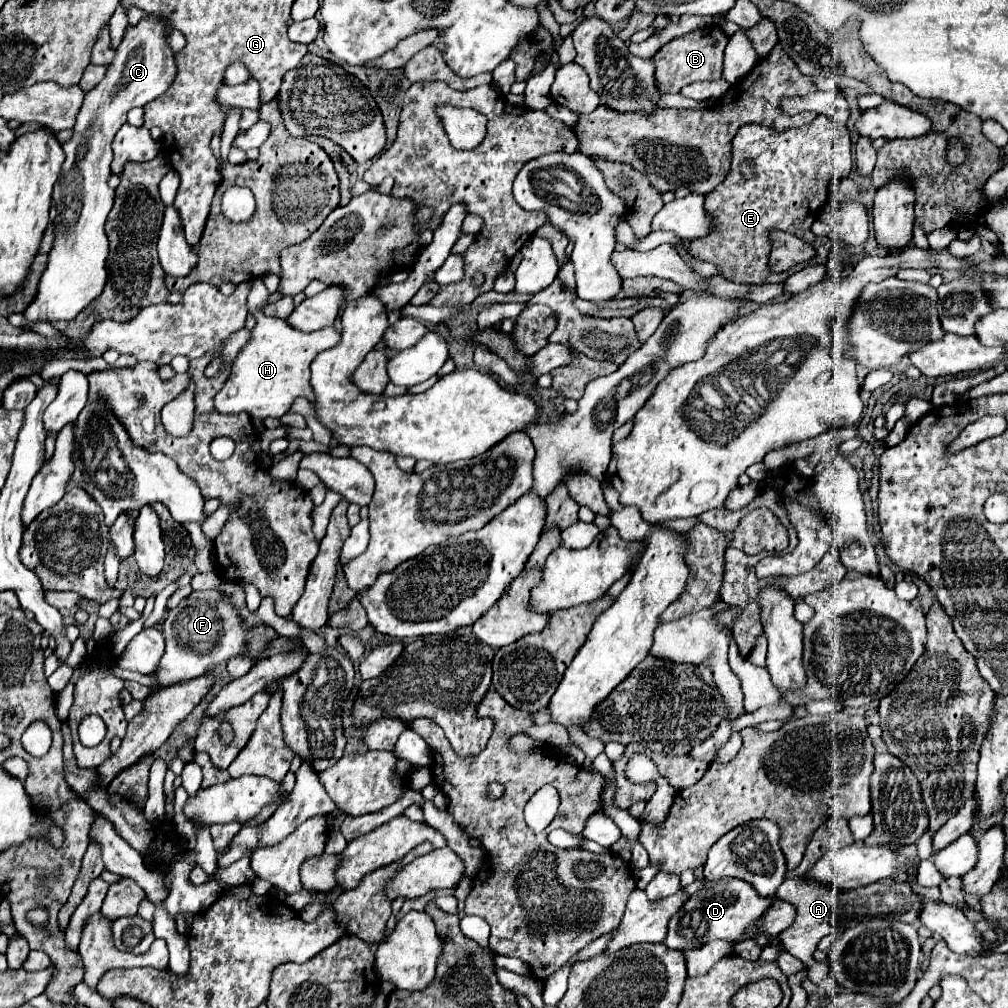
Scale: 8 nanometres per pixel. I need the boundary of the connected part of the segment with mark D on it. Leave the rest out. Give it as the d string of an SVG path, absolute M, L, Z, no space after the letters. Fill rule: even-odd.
M729 877L715 881L713 885L693 893L689 901L685 901L685 905L671 917L665 945L669 949L689 951L715 939L737 943L745 939L747 927L753 925L769 905L771 901L767 897L761 897L747 881L729 879Z

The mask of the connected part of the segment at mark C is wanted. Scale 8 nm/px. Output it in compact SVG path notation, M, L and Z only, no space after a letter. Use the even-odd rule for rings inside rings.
M151 13L137 25L127 25L123 41L117 47L117 55L107 67L105 79L85 97L73 127L73 137L63 145L67 159L53 191L53 201L57 207L57 217L53 219L55 241L49 251L47 269L39 279L37 293L31 305L23 311L27 325L37 321L53 323L75 319L79 311L103 291L107 281L105 259L109 253L105 221L115 197L115 191L107 185L113 161L111 141L119 127L127 121L127 113L133 107L143 107L145 103L157 99L173 83L177 65L167 41L169 31L171 27L165 19L157 19Z

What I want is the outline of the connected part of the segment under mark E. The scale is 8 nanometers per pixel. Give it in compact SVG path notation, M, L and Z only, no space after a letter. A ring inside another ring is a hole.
M819 115L813 123L799 129L775 131L767 125L749 123L739 129L733 139L731 169L725 181L717 187L717 209L707 211L713 217L713 233L697 241L689 241L689 251L703 261L717 265L719 275L735 283L783 283L787 277L812 263L825 264L829 257L829 243L817 243L811 233L811 225L817 219L817 211L827 201L831 179L848 177L852 169L852 152L849 131L841 123L833 123L827 115ZM751 159L755 163L753 179L745 181L739 173L739 163ZM815 209L815 219L813 219ZM771 231L785 231L801 237L815 247L811 261L795 265L789 271L775 273L769 267ZM739 263L739 273L737 273Z

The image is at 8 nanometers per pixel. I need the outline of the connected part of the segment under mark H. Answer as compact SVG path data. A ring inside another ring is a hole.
M261 279L251 281L251 291L247 297L249 313L255 317L257 325L251 331L251 341L239 351L237 359L231 363L231 375L223 389L215 395L215 409L219 413L231 415L247 411L255 419L265 417L283 417L295 397L307 397L313 401L313 393L309 393L309 365L313 359L335 347L341 341L341 333L331 325L319 331L299 331L293 325L289 325L285 319L279 317L267 317L263 313L262 300L267 300L270 292Z

